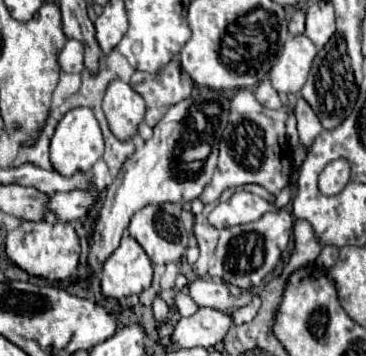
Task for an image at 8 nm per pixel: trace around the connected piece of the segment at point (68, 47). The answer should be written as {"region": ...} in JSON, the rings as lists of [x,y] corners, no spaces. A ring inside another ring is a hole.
{"region":[[[68,39],[64,49],[58,55],[58,63],[64,73],[82,73],[84,71],[84,45],[76,39]]]}

